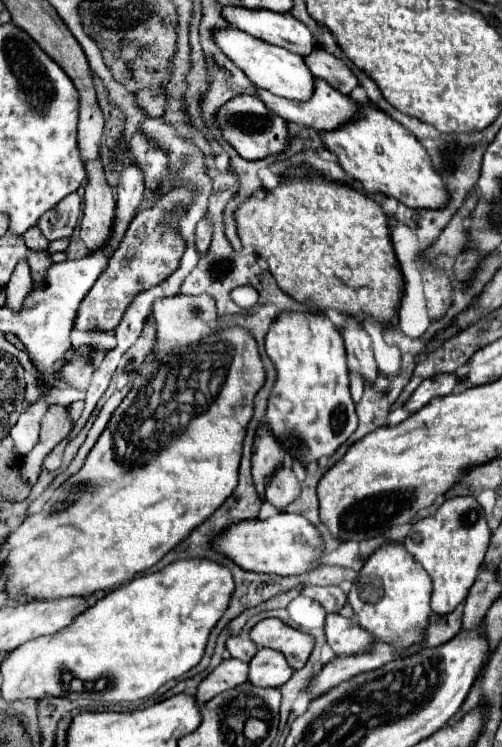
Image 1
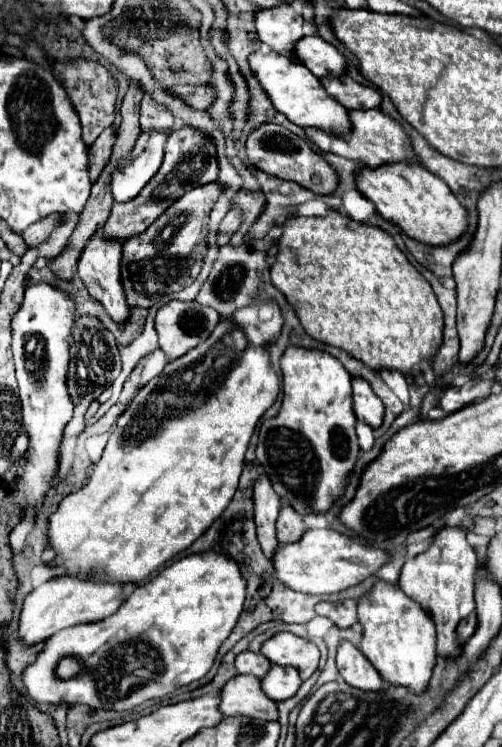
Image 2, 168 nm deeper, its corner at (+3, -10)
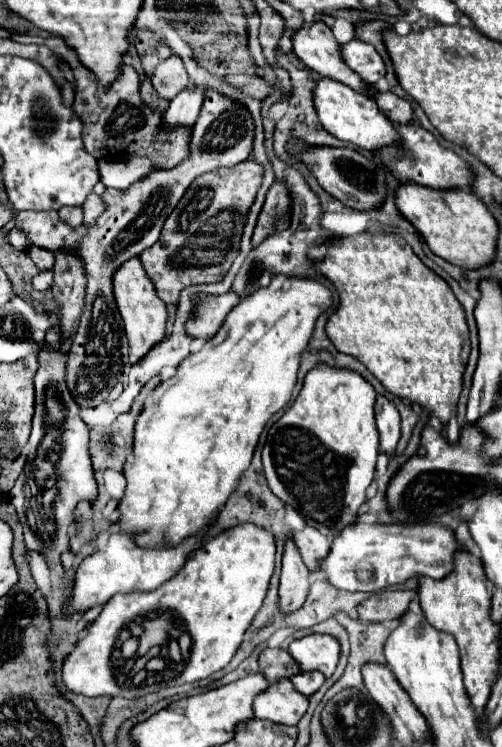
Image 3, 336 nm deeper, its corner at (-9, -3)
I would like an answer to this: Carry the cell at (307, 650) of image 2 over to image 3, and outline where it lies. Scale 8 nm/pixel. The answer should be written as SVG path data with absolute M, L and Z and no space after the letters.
M310 634L310 636L294 640L288 646L288 654L298 662L298 666L304 672L318 670L328 678L328 676L332 676L332 672L338 664L340 646L334 636Z

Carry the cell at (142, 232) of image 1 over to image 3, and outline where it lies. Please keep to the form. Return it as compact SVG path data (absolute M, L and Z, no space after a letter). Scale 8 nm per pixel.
M244 160L232 168L208 172L184 194L166 218L160 240L140 254L140 262L164 304L176 304L182 288L190 284L210 284L224 278L238 254L244 216L262 184L262 166Z

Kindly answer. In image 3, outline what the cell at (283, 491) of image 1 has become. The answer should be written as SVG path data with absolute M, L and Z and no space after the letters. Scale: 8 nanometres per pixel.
M306 524L302 530L294 532L294 542L296 546L300 548L300 554L302 554L302 560L304 564L310 568L310 572L316 570L316 560L324 554L328 554L328 548L330 548L330 542L328 538L316 530L314 526Z

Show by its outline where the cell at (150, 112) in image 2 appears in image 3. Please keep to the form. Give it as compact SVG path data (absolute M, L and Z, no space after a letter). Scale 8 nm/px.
M170 56L152 74L152 86L156 88L158 96L164 100L172 100L176 94L186 90L188 84L190 84L188 74L178 56Z

